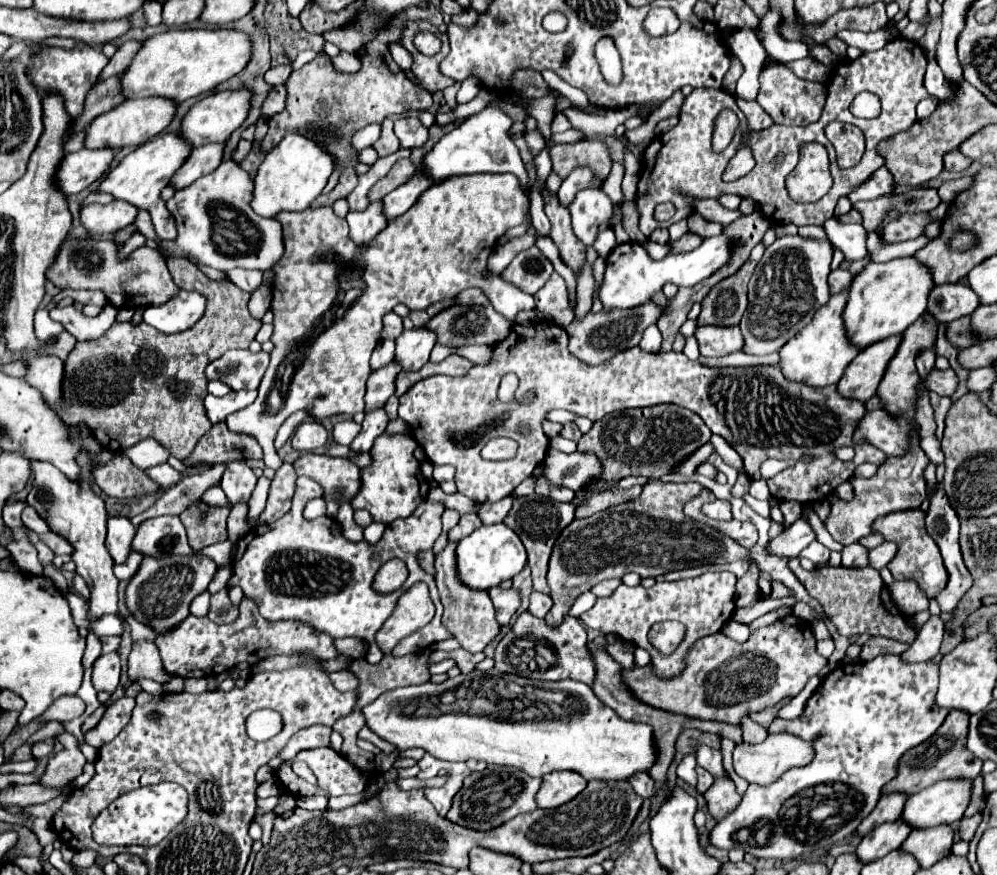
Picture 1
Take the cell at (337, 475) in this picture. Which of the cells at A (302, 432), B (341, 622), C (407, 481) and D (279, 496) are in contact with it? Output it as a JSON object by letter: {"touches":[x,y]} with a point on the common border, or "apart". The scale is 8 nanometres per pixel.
{"A":{"touches":[312,451]},"B":{"touches":[314,481]},"C":{"touches":[360,486]},"D":{"touches":[294,469]}}

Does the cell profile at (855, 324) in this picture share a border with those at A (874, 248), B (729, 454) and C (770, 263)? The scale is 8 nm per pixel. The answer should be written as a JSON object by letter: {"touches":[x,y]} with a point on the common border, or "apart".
{"A":{"touches":[891,259]},"B":"apart","C":"apart"}

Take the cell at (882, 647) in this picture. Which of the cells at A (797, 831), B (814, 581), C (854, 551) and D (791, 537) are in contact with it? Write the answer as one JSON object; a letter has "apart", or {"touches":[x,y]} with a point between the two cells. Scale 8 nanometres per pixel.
{"A":{"touches":[879,655]},"B":{"touches":[892,639]},"C":"apart","D":"apart"}

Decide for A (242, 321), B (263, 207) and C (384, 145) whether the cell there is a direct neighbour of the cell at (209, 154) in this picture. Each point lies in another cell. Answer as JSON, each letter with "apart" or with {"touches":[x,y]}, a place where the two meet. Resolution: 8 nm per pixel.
{"A":"apart","B":"apart","C":"apart"}

